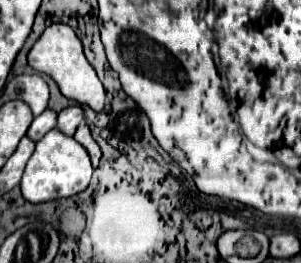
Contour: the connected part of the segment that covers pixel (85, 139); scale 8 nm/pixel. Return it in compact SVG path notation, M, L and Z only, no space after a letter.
M81 122L81 126L77 128L77 132L75 132L73 138L89 152L91 164L93 164L93 168L97 168L97 166L99 166L99 158L101 158L101 148L99 148L99 144L93 140L93 136L91 136L91 132L89 132L89 126L87 126L85 122Z

